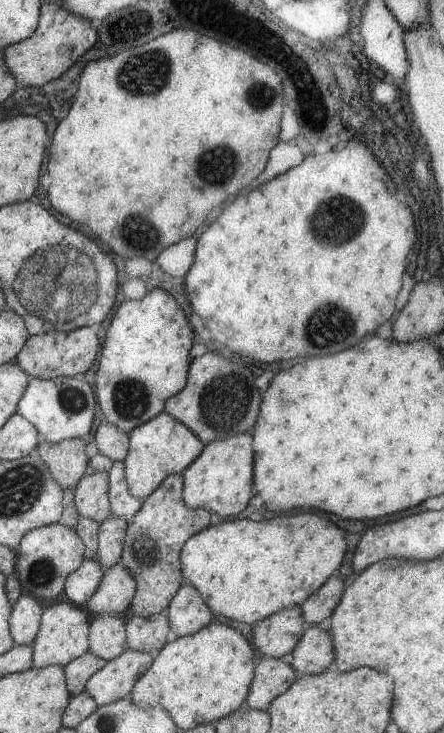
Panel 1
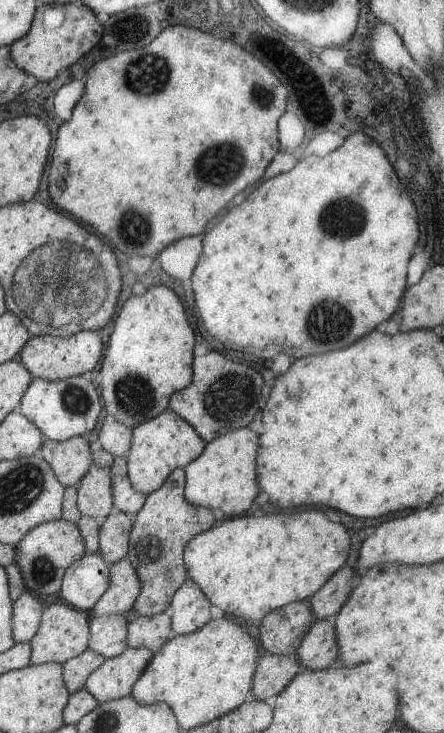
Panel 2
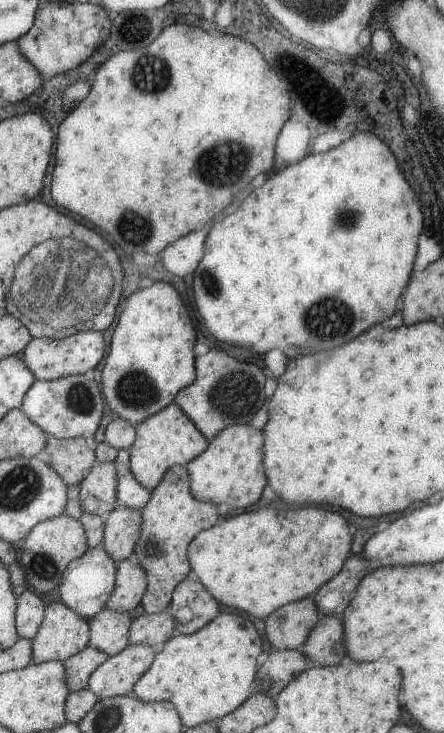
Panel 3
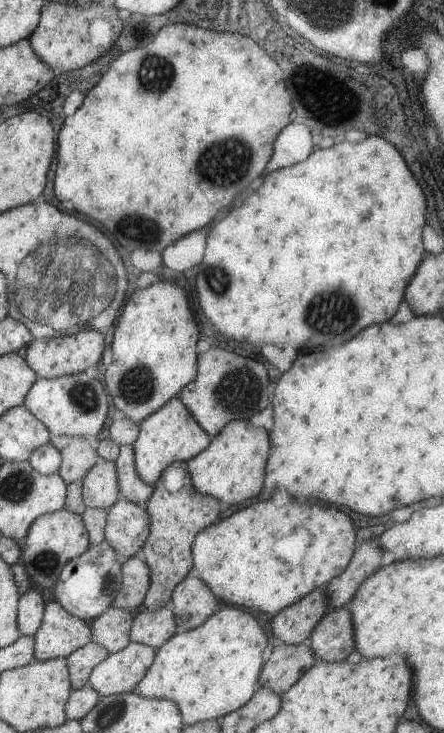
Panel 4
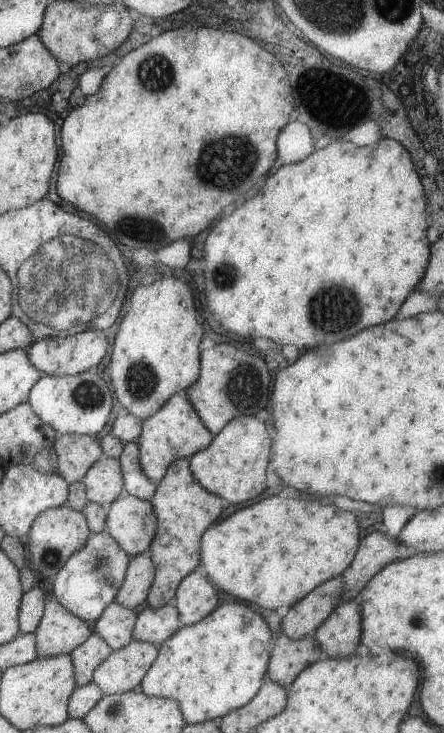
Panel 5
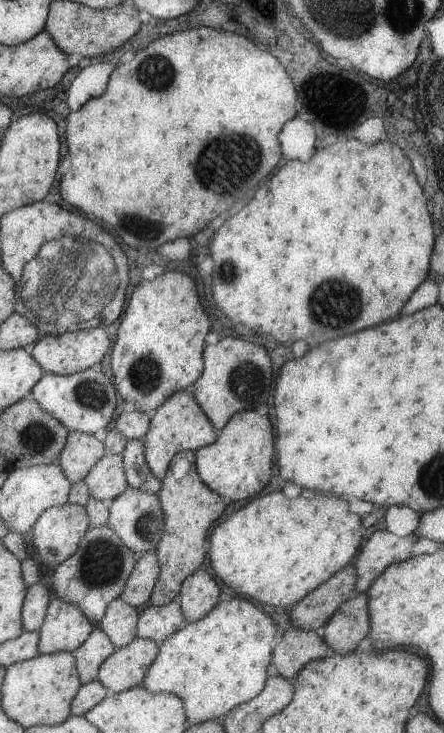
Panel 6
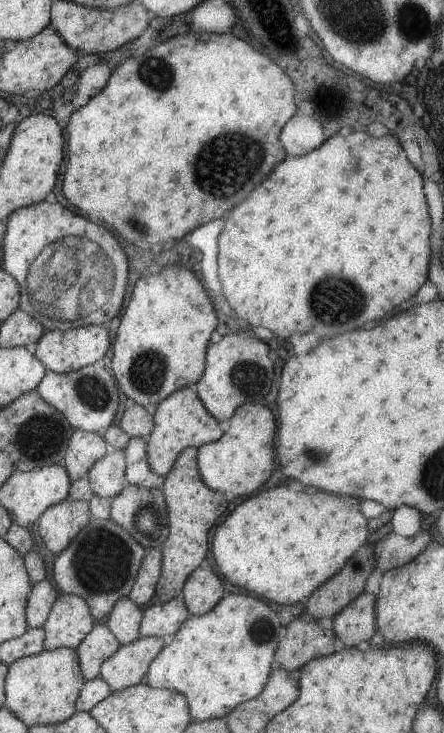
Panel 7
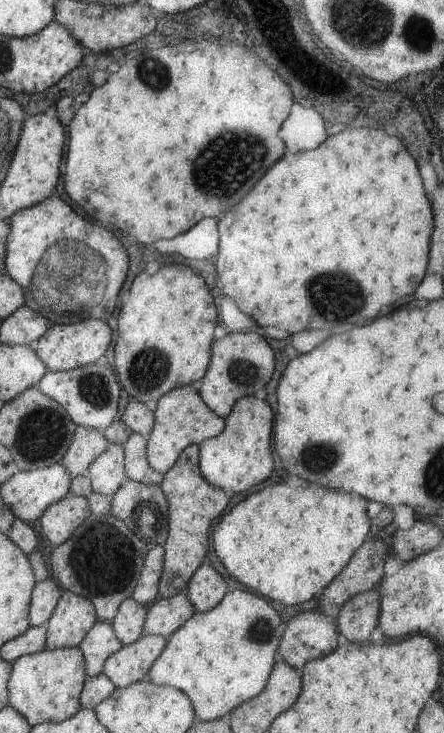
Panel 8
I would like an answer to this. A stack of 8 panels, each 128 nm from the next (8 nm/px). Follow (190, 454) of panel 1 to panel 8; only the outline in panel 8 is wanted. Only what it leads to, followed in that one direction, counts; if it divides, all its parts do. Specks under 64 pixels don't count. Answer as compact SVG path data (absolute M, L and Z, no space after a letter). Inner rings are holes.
M189 385L172 388L156 400L154 423L146 440L147 462L154 471L165 474L186 446L198 445L202 440L217 436L223 429L224 420L205 406L195 389Z

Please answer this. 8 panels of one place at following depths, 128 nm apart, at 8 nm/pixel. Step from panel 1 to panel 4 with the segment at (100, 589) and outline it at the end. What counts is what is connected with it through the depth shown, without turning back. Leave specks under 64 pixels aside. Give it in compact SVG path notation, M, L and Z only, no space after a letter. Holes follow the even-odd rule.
M139 554L122 560L120 565L121 588L110 605L131 612L143 602L150 583L150 572Z

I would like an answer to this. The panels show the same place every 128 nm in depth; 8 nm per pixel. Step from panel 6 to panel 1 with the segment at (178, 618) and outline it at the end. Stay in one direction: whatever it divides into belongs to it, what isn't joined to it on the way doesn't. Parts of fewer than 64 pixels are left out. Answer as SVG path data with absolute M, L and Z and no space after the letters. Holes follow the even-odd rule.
M159 613L151 618L132 617L125 628L129 649L154 654L165 646L165 636L170 626L167 617Z

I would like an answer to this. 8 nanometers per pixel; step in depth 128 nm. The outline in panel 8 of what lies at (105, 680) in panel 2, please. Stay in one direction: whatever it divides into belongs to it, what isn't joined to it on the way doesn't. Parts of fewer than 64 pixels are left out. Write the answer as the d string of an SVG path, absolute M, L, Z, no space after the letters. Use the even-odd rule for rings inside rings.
M142 635L135 642L110 654L103 663L102 673L117 689L125 688L148 673L168 639L161 635Z

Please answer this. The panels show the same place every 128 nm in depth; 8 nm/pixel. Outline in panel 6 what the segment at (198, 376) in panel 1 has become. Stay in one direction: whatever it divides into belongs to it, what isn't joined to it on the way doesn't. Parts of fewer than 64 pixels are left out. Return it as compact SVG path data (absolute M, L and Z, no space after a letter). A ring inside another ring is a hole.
M225 337L215 344L205 344L202 355L203 372L189 390L193 392L193 398L207 420L219 433L233 414L241 410L254 410L265 402L265 398L269 398L273 390L273 371L264 347L237 337Z

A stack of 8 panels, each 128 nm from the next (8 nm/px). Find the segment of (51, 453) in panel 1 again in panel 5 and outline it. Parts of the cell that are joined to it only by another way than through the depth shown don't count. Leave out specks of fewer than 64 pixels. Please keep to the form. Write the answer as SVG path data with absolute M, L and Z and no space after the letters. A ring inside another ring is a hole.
M58 435L52 449L57 455L55 471L68 486L80 481L89 468L103 457L98 440L90 435Z

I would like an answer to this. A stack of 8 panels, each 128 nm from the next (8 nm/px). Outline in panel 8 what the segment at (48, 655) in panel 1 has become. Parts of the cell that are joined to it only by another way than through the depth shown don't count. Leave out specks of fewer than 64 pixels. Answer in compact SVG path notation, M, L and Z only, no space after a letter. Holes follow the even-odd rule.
M61 589L57 604L45 623L46 648L78 647L97 620L94 606L86 598Z

